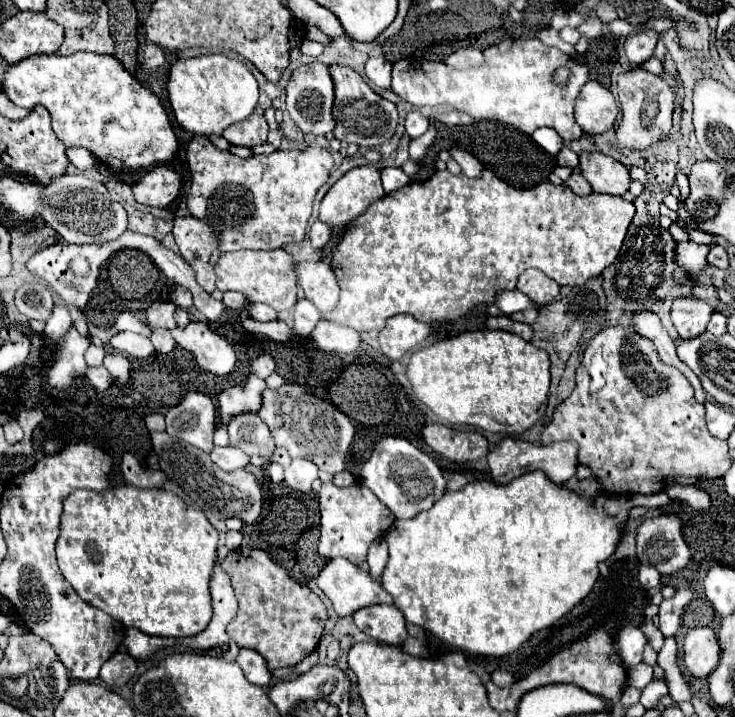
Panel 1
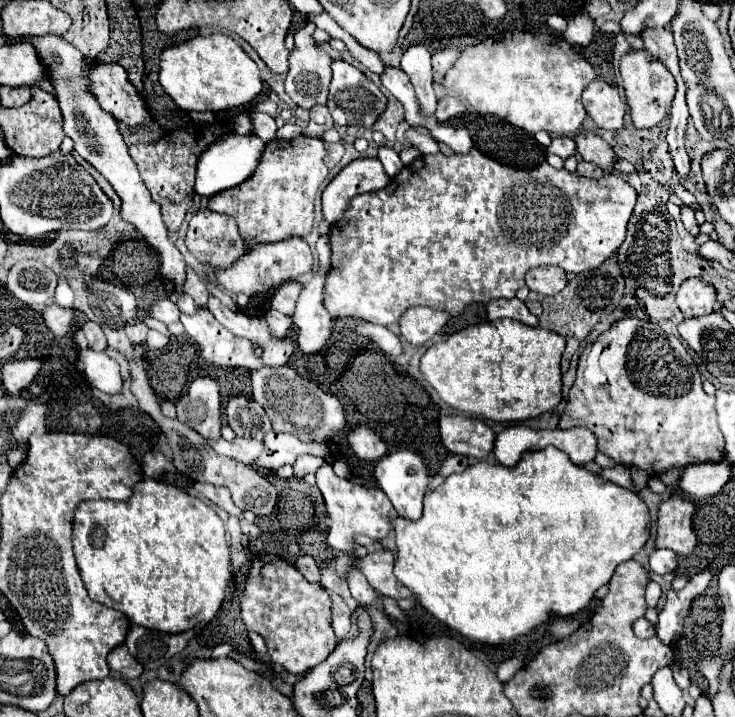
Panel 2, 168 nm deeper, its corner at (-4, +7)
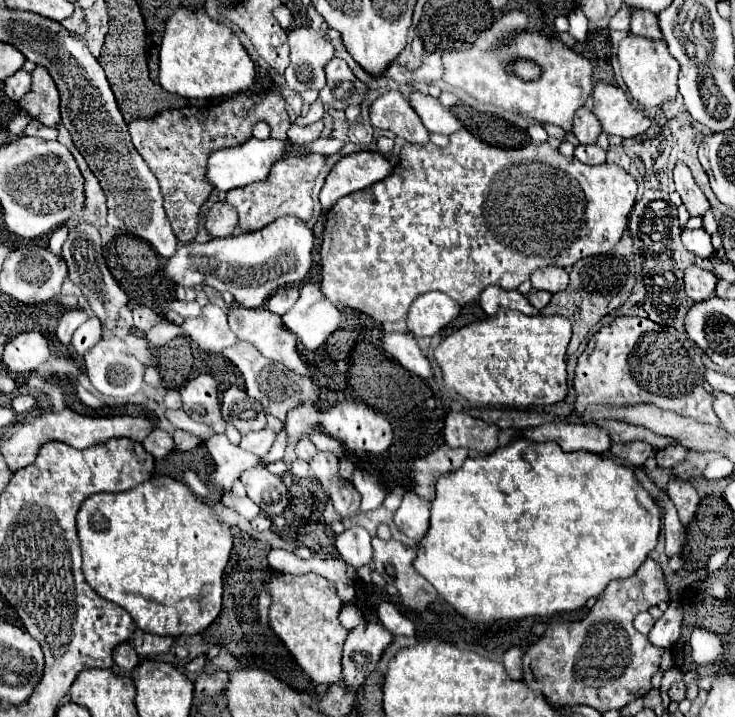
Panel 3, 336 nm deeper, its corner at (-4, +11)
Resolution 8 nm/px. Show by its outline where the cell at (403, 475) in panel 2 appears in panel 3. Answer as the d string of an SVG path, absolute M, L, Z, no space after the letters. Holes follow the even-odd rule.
M405 492L403 502L399 510L395 512L395 524L397 528L407 534L411 540L419 540L425 534L427 522L429 522L429 500L423 500L415 492Z

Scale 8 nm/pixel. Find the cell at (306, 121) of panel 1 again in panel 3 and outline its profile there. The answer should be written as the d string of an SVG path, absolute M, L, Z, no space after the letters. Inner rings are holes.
M313 28L289 32L291 64L285 70L287 86L295 92L321 90L325 86L325 64L333 58L333 46Z

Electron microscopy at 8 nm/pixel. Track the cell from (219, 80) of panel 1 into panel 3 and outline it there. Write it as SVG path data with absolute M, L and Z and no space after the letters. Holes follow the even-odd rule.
M177 10L167 20L159 50L159 84L167 92L187 100L217 100L247 92L253 82L255 64L231 28L211 20L205 12Z

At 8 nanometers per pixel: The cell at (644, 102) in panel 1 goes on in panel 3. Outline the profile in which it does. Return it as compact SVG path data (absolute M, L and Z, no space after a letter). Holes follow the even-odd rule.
M629 34L621 46L619 46L619 64L621 64L621 74L623 80L629 88L629 94L633 100L637 100L643 108L655 108L661 106L663 102L671 102L677 98L677 74L679 74L679 64L677 60L669 54L665 42L657 40L645 40L643 36L633 36Z

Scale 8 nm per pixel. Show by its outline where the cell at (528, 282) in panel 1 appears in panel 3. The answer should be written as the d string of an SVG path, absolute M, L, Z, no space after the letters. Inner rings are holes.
M545 266L545 268L539 268L531 274L533 288L545 290L545 292L551 292L551 294L565 290L567 282L569 282L569 274L559 266Z

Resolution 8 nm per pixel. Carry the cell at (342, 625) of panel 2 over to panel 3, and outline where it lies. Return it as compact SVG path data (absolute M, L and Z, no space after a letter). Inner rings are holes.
M345 604L345 606L341 608L341 612L339 612L339 624L341 624L343 628L347 628L347 630L351 630L353 626L357 626L361 620L363 620L361 610L355 608L355 606L351 606L351 604Z

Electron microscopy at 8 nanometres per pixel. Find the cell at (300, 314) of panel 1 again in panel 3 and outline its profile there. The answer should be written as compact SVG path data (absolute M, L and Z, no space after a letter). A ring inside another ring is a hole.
M305 284L295 306L283 316L283 324L307 350L317 350L341 322L341 312L321 294L317 284Z

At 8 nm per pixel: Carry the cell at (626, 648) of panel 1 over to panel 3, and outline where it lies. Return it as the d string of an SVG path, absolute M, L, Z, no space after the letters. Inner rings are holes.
M641 612L635 616L635 628L643 634L647 634L653 628L653 624L655 624L655 618L649 612Z

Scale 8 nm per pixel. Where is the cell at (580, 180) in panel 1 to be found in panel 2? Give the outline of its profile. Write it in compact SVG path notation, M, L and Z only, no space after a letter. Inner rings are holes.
M581 160L579 166L577 166L577 174L587 176L587 178L601 178L603 176L603 170L597 164L589 164L589 162Z

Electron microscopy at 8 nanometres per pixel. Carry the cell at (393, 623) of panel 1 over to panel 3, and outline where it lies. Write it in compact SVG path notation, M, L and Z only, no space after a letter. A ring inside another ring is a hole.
M353 526L347 528L341 536L337 536L335 542L341 558L353 568L359 570L363 566L369 566L373 560L373 548L371 548L371 536L365 528Z

